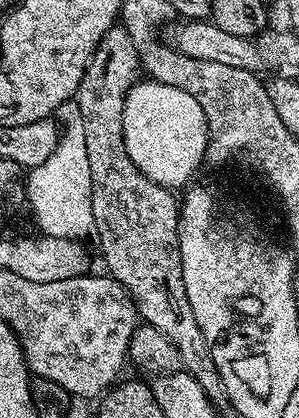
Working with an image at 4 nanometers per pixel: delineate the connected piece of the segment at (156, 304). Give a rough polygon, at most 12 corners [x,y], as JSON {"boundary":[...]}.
{"boundary":[[114,27],[74,98],[107,272],[225,400],[180,258],[180,206],[124,146],[142,53]]}

